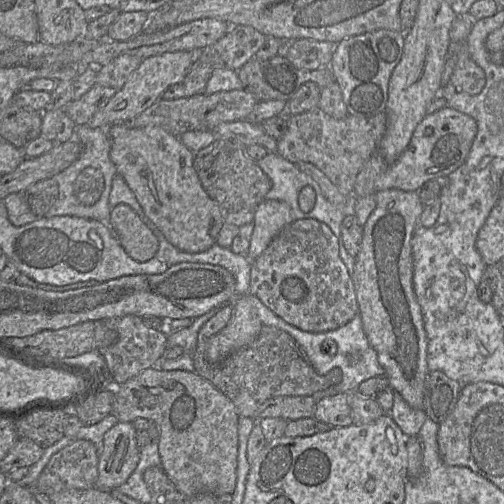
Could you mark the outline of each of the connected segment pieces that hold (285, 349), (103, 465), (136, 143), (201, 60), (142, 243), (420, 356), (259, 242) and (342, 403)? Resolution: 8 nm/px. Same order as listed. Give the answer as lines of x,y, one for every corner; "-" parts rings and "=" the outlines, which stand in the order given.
226,303
201,327
193,360
195,372
225,394
235,405
239,416
254,419
256,411
271,398
312,396
341,382
340,369
335,368
326,376
318,375
296,341
285,331
268,325
262,326
259,335
250,345
230,354
219,364
209,363
206,359
208,342
228,324
232,313
232,303
=
132,423
115,424
104,435
95,486
110,492
124,484
139,463
140,449
=
113,124
107,128
111,141
110,158
117,175
120,175
134,193
145,215
176,248
184,252
198,253
216,244
218,234
225,224
223,209
204,190
194,169
194,153
180,140
160,127
128,128
=
202,54
196,60
184,79
170,86
162,95
165,100
187,98
204,94
214,65
=
119,204
112,208
109,225
126,253
135,261
146,262
156,255
158,238
130,206
=
386,189
375,194
376,208
363,227
352,281
363,330
385,371
389,385
413,409
424,410
427,374
427,334
424,318
413,288
411,240
424,205
418,192
=
279,200
262,201
254,209
253,233
247,258
257,259
272,240
294,221
290,206
=
339,393
318,400
313,418
333,427
350,426
353,424
353,418
349,395
349,393

